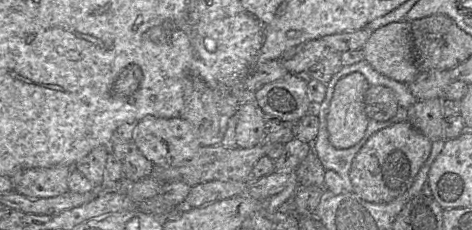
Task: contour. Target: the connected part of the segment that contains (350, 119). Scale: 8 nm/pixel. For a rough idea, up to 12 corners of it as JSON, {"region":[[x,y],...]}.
{"region":[[359,72],[335,85],[327,112],[333,147],[363,138],[368,87]]}

